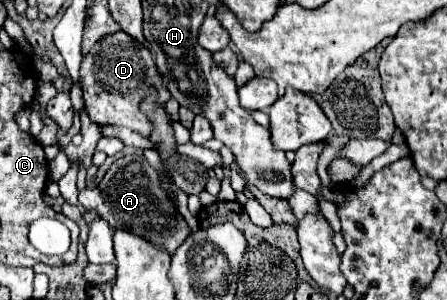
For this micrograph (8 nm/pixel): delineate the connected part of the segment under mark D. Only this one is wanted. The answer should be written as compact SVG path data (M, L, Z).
M116 31L114 35L100 39L100 43L92 47L92 51L82 59L82 65L80 65L80 77L82 77L80 85L84 91L84 107L90 119L98 125L124 125L140 133L142 137L148 137L152 127L148 119L140 113L138 105L140 105L140 99L146 95L152 75L154 75L154 85L158 87L158 101L166 103L170 95L162 83L162 77L156 71L156 65L148 47L134 41L124 31Z

